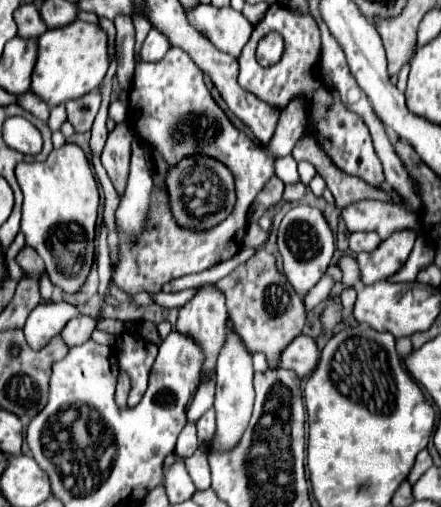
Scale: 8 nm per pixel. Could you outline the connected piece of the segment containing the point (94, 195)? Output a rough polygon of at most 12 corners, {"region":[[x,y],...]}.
{"region":[[80,146],[20,162],[22,232],[76,294],[100,192]]}

